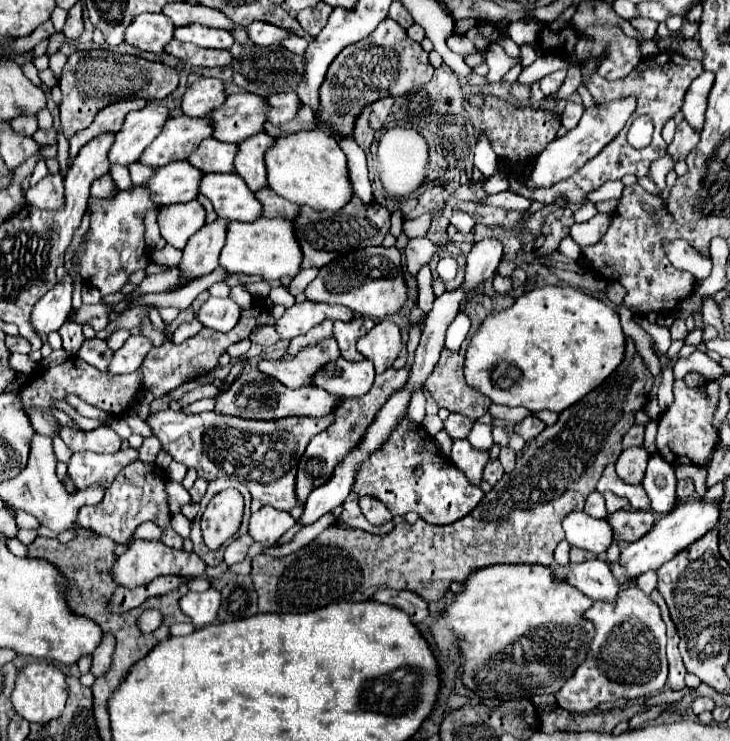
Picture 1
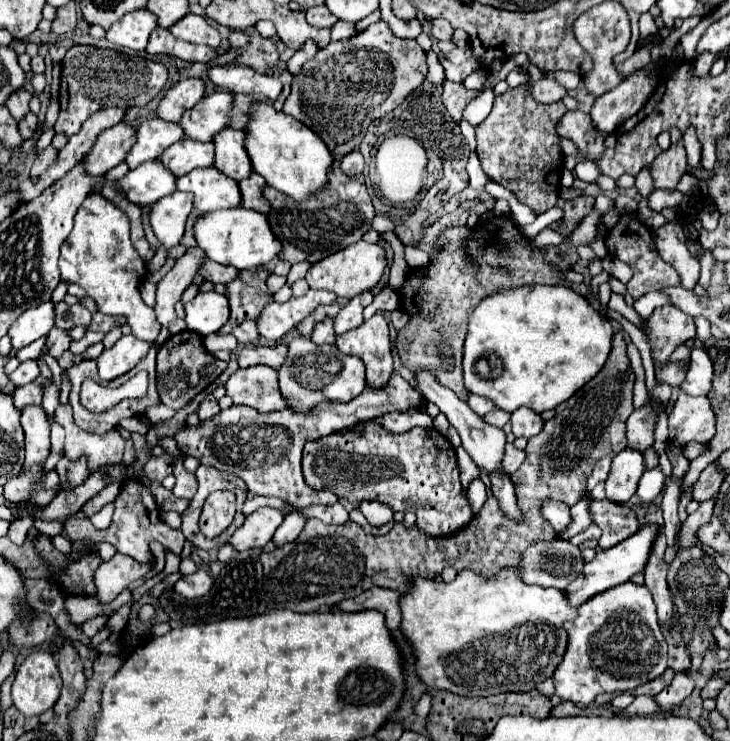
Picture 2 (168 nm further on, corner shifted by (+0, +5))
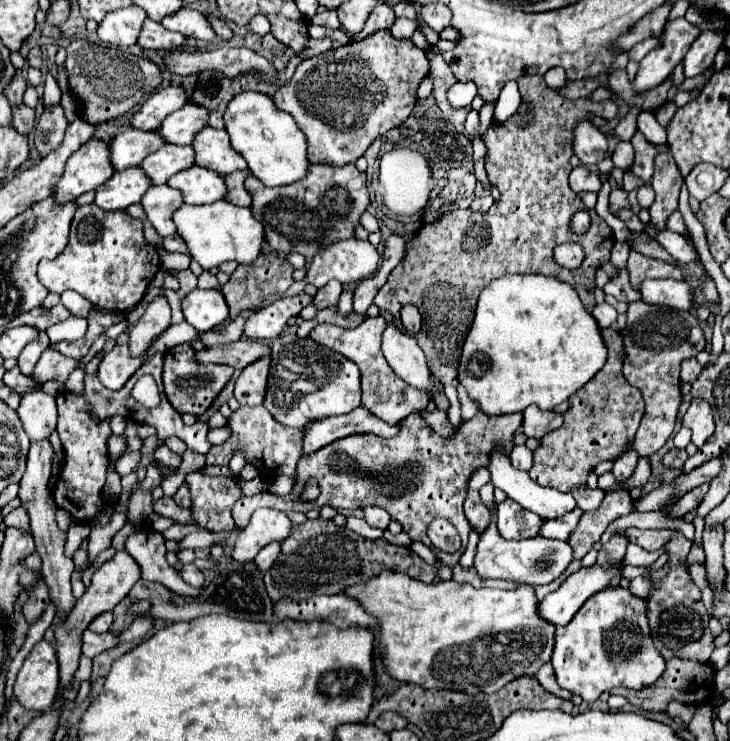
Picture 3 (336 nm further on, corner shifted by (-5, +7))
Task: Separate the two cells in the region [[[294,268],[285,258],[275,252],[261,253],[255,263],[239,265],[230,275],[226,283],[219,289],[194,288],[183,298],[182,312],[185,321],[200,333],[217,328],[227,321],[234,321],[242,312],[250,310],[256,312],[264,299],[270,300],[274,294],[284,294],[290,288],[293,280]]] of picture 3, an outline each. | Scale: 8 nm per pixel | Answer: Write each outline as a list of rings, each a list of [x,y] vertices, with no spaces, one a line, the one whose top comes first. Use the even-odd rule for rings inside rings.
[[[275,252],[261,253],[255,263],[239,265],[220,288],[229,306],[229,321],[234,321],[246,310],[256,312],[265,298],[270,300],[274,294],[284,294],[295,281],[292,272],[294,272],[292,264],[285,258],[280,258]]]
[[[196,287],[181,302],[185,321],[200,333],[208,332],[229,321],[229,306],[220,288]]]

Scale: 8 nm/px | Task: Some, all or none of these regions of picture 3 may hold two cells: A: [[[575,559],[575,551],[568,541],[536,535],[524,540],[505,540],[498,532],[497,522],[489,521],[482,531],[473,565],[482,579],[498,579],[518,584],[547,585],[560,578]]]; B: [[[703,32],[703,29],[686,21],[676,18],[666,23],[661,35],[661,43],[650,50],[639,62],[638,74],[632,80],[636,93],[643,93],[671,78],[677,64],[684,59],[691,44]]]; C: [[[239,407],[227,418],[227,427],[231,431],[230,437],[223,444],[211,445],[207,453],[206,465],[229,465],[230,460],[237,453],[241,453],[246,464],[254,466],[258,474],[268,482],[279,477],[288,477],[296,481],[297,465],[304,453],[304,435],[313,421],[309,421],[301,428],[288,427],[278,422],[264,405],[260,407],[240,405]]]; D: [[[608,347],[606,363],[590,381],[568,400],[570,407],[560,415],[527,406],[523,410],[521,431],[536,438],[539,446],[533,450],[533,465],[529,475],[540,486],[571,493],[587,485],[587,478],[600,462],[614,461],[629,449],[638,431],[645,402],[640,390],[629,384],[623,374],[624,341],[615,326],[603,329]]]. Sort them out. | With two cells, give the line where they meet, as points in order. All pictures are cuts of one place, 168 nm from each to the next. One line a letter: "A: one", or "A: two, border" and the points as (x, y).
A: one
B: one
C: one
D: two, border (561, 415), (561, 424), (538, 440)

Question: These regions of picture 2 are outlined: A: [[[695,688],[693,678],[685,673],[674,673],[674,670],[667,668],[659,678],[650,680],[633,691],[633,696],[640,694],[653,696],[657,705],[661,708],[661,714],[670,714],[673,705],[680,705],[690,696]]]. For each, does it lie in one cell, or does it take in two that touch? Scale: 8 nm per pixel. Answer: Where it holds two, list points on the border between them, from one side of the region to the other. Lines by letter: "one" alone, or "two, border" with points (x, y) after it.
A: two, border (674, 673), (670, 683), (653, 696)

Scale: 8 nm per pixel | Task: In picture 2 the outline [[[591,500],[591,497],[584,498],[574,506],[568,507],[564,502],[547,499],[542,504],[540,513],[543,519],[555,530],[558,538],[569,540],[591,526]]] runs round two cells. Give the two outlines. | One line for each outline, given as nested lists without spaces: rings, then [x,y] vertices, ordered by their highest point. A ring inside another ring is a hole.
[[[591,497],[579,500],[574,506],[570,507],[570,525],[561,532],[557,532],[557,537],[562,540],[569,540],[575,537],[576,534],[580,534],[584,530],[587,530],[592,524],[592,518],[590,514],[590,501]]]
[[[547,499],[542,504],[540,513],[543,519],[552,526],[555,533],[561,532],[570,525],[570,507],[566,506],[564,502]]]

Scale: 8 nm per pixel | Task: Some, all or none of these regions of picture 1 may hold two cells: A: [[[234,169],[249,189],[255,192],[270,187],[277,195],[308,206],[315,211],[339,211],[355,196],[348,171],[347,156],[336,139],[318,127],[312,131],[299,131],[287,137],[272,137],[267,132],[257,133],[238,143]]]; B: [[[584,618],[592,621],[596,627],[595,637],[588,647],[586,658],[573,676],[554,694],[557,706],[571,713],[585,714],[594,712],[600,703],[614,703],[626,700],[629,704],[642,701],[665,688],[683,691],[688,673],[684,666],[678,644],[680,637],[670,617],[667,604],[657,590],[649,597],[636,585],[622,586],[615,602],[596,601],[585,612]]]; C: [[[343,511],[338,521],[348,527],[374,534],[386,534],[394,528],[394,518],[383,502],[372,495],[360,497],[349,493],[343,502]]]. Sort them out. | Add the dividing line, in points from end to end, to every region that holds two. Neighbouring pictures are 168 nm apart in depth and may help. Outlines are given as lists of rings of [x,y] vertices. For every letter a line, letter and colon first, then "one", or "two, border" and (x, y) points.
A: two, border (276, 137), (274, 144), (264, 154), (268, 186)
B: two, border (649, 598), (658, 608), (665, 626), (666, 687)
C: two, border (360, 497), (358, 499), (359, 509), (369, 522), (382, 525), (387, 521), (393, 521)

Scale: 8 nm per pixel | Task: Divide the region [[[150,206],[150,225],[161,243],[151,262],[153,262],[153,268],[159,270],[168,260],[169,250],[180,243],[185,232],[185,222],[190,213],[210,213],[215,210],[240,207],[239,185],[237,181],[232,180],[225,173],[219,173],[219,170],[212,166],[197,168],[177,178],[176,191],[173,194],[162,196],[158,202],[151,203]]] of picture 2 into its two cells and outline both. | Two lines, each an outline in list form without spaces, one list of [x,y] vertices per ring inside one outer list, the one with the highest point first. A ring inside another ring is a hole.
[[[212,166],[197,168],[177,178],[176,190],[193,194],[193,207],[198,213],[240,207],[237,181]]]
[[[176,190],[151,203],[150,225],[161,243],[153,255],[153,268],[159,270],[168,260],[169,250],[177,246],[185,232],[185,222],[190,213],[195,212],[193,194]]]

